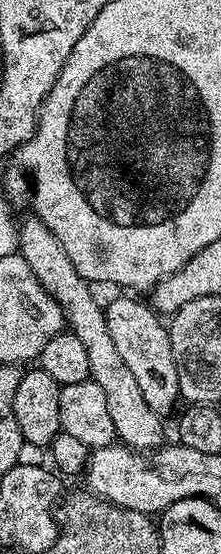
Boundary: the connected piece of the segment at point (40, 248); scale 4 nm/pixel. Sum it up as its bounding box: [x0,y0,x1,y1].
[17,218,163,451]

